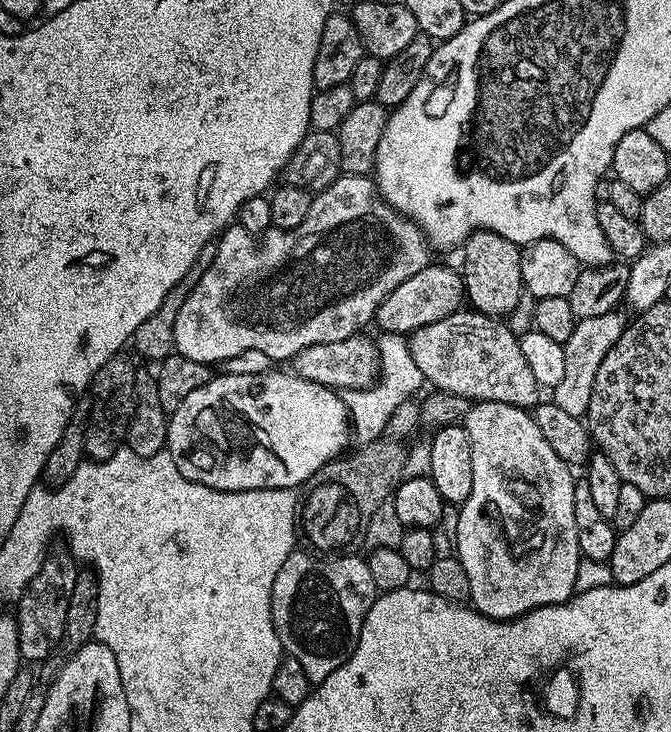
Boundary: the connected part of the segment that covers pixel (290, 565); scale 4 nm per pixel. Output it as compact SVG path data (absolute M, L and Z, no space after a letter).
M293 550L282 562L272 587L272 617L281 649L306 670L313 685L321 684L350 658L362 622L378 595L367 559L349 554L317 554Z

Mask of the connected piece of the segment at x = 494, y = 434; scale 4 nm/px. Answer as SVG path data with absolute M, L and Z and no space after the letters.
M481 400L473 403L472 408L462 417L464 429L470 438L470 463L474 469L474 482L470 486L470 494L459 505L456 516L456 549L454 555L460 561L462 570L466 570L468 583L468 600L475 611L480 612L490 620L512 620L515 616L526 614L542 606L564 604L572 599L576 592L574 578L578 574L578 566L582 559L578 546L578 526L574 526L574 486L576 480L568 467L569 461L551 448L550 443L543 437L533 417L523 407L515 404L503 404L497 400Z

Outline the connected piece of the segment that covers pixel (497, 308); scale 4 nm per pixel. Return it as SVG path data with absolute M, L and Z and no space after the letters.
M472 230L463 241L464 268L462 279L464 294L475 311L484 316L504 318L504 315L515 313L516 304L524 287L522 266L520 265L521 249L514 242L502 238L502 234L487 230Z

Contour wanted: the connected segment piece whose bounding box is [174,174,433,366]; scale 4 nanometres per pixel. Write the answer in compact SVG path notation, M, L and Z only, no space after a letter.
M342 174L329 188L315 193L312 197L310 211L306 214L302 226L294 226L294 230L286 230L284 232L280 228L271 227L262 235L255 236L245 228L229 226L220 233L215 241L215 246L214 262L210 262L206 274L202 274L202 279L198 281L198 286L194 286L194 290L190 290L190 298L186 298L186 303L182 306L177 320L174 321L175 351L186 358L194 358L194 362L202 362L213 366L223 365L225 360L234 358L234 354L243 354L246 350L262 350L262 354L266 354L274 362L280 362L280 360L291 361L299 352L306 350L310 346L349 340L349 338L361 331L359 328L364 328L367 324L371 325L373 323L380 303L401 282L406 278L414 278L414 274L418 274L418 270L427 268L433 259L432 252L428 249L430 240L425 235L424 229L411 216L405 215L402 211L397 211L381 195L375 179L371 175L353 176L351 174Z

